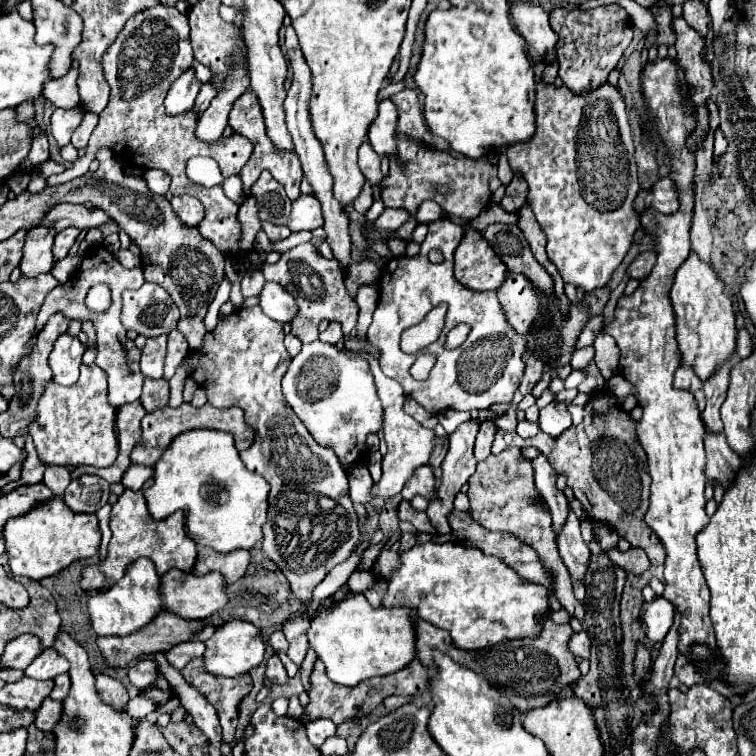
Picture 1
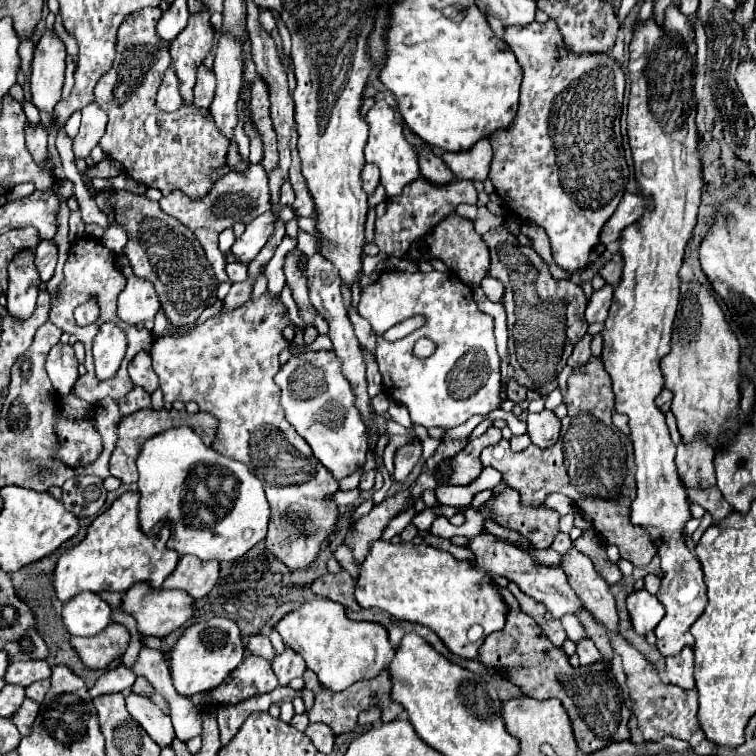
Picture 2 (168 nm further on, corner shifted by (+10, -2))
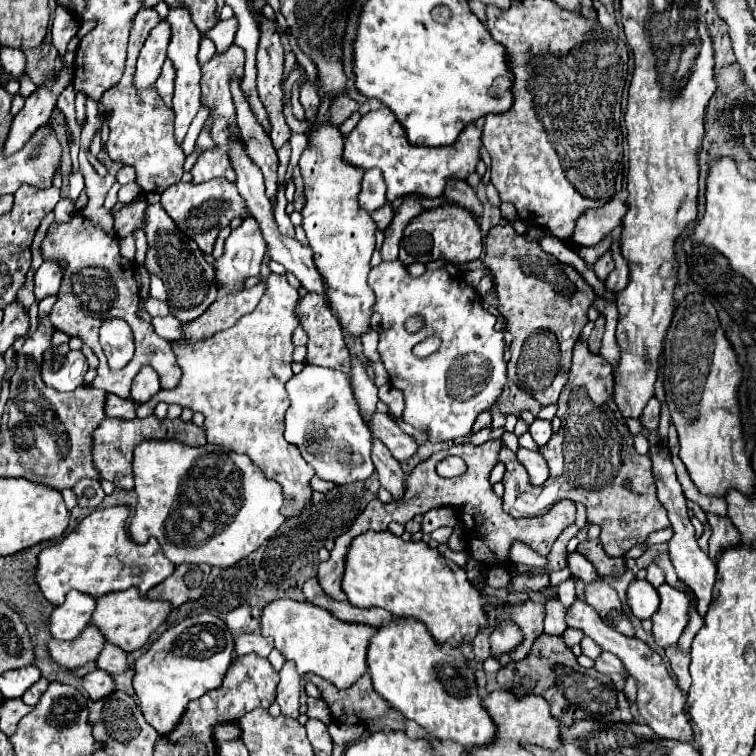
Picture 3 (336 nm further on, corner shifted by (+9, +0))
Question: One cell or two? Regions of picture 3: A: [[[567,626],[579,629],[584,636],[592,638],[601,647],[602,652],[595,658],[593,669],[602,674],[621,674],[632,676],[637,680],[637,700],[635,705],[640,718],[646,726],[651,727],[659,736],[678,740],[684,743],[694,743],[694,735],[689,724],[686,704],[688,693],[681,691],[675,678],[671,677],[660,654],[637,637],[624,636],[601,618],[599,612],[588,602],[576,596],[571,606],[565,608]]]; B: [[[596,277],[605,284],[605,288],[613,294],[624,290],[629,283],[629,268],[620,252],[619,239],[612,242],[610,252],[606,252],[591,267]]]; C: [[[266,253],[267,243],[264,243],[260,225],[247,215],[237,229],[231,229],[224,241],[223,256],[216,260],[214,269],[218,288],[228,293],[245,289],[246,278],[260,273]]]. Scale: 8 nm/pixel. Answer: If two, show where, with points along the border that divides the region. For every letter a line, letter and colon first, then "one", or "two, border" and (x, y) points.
A: two, border (602, 651), (610, 651), (620, 661), (628, 674)
B: two, border (610, 250), (614, 267), (603, 281)
C: one

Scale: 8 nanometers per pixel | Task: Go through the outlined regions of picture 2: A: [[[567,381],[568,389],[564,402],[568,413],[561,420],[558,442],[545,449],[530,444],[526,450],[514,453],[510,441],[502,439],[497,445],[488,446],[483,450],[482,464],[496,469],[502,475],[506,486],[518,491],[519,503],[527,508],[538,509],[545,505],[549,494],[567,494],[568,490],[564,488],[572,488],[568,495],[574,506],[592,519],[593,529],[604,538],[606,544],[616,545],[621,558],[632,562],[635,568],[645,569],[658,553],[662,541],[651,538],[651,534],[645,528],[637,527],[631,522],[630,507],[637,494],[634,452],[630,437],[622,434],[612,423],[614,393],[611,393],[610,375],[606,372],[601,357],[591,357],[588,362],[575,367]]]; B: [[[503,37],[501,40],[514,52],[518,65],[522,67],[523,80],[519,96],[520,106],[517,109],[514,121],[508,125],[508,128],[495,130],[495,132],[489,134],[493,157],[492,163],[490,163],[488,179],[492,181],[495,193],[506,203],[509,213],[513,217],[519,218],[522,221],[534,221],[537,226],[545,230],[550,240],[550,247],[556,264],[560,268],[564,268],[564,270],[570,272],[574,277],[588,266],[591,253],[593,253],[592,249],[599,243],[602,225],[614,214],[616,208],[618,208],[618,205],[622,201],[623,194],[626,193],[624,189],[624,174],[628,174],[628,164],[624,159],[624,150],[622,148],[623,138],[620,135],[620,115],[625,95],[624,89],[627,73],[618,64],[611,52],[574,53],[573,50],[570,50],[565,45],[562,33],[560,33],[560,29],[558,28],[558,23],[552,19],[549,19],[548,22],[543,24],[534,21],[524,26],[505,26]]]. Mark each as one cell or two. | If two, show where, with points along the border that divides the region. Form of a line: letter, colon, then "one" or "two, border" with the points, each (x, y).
A: one
B: one

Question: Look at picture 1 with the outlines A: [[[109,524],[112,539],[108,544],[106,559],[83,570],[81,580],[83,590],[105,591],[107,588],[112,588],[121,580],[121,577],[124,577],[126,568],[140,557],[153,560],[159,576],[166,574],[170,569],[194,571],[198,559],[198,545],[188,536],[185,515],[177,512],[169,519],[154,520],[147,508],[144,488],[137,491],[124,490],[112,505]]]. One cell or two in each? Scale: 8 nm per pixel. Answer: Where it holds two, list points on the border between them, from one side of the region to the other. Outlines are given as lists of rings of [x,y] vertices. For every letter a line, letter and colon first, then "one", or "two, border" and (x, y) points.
A: one

